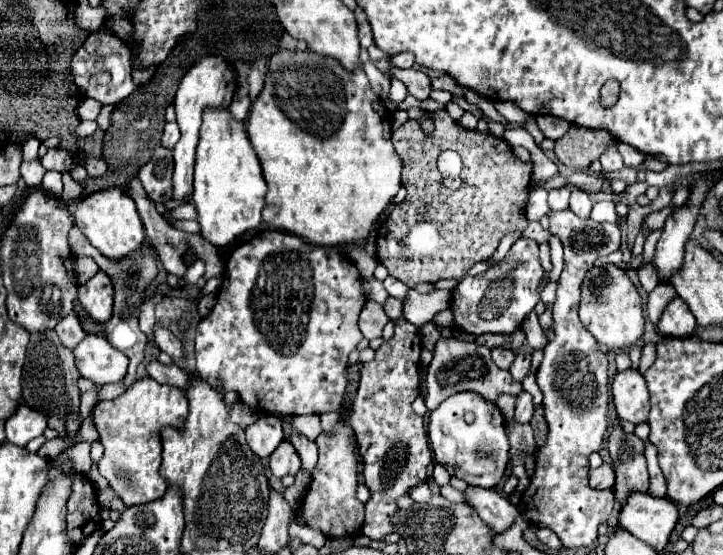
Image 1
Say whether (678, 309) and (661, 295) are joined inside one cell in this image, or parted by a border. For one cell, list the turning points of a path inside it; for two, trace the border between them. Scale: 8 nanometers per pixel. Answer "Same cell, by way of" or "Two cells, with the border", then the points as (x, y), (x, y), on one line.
Two cells, with the border (656, 327), (658, 325), (662, 312), (666, 309), (666, 306), (668, 306), (668, 302), (671, 302), (672, 298), (675, 298), (677, 295)

